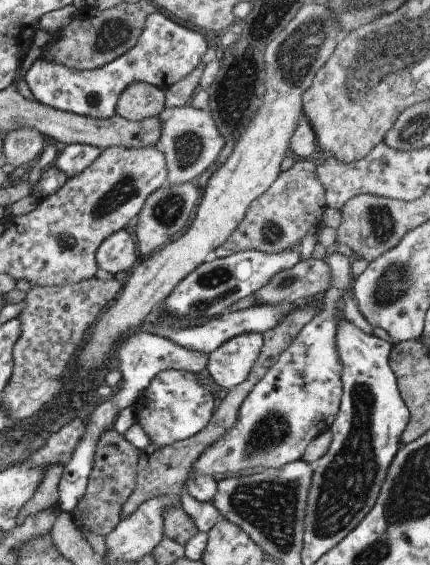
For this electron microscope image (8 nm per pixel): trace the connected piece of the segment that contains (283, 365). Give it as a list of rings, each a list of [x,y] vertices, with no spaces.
[[[333,247],[327,255],[327,262],[332,271],[332,289],[322,295],[317,314],[246,395],[238,409],[236,425],[202,451],[186,481],[194,479],[194,475],[214,477],[255,467],[268,467],[269,470],[284,467],[287,463],[303,459],[310,441],[331,429],[343,394],[340,379],[344,367],[336,347],[338,321],[350,321],[368,335],[372,333],[372,326],[364,319],[353,299],[352,259]]]

